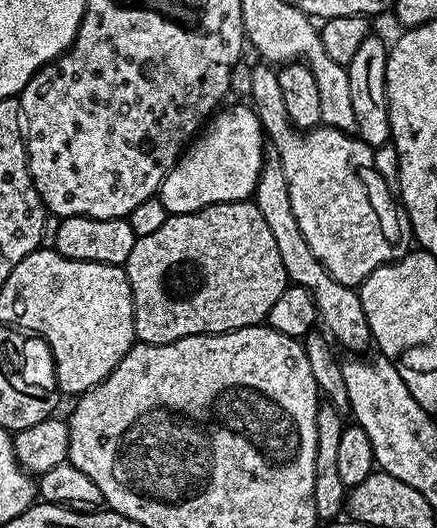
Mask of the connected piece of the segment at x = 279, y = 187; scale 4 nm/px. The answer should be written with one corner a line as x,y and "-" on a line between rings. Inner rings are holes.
275,149
266,150
253,200
261,211
261,216
265,218
269,231
273,231
273,239
277,242
281,263
285,263
288,282
292,286
304,288
315,301
318,320
324,325
322,328
332,338
335,336
347,349
363,349
366,345
370,346
372,340
369,319
365,319
365,307
358,292
350,285
337,283
337,279
333,279
333,275
325,271
321,259
317,259
309,243
305,243
305,235
301,235
301,227
297,227
297,219
293,216
293,203
289,203
289,182
285,179
285,167
281,167
281,159

